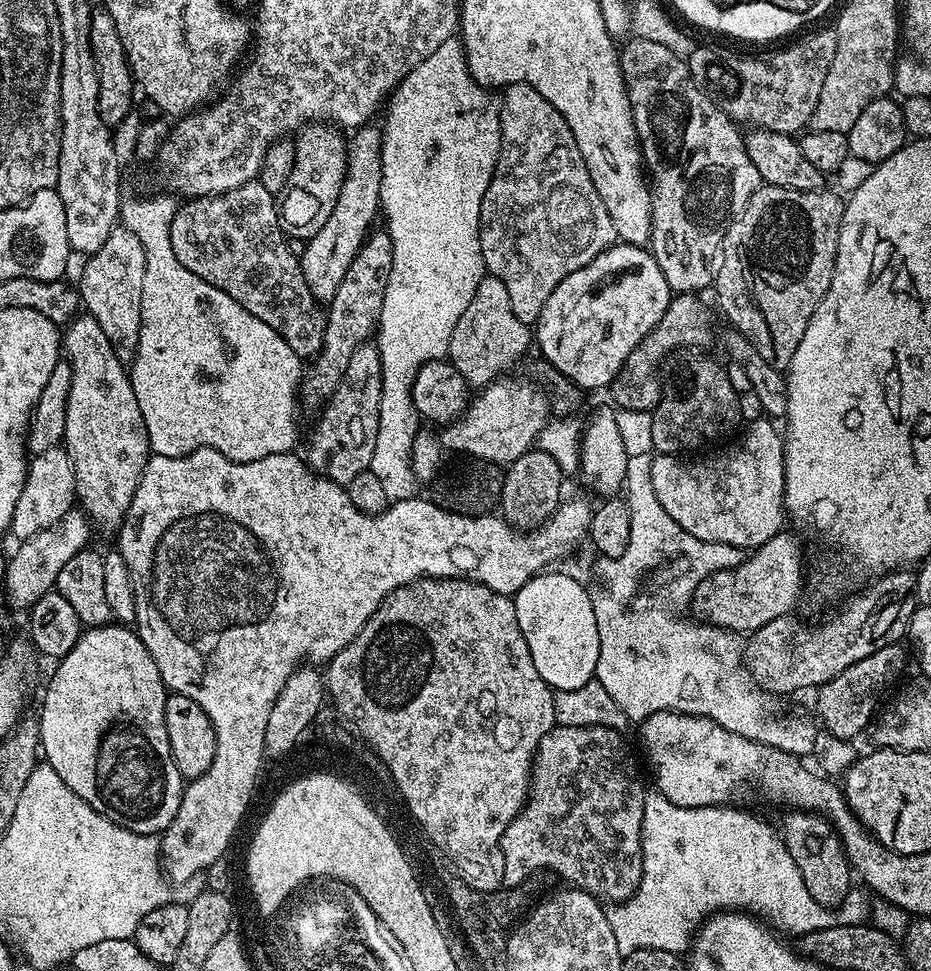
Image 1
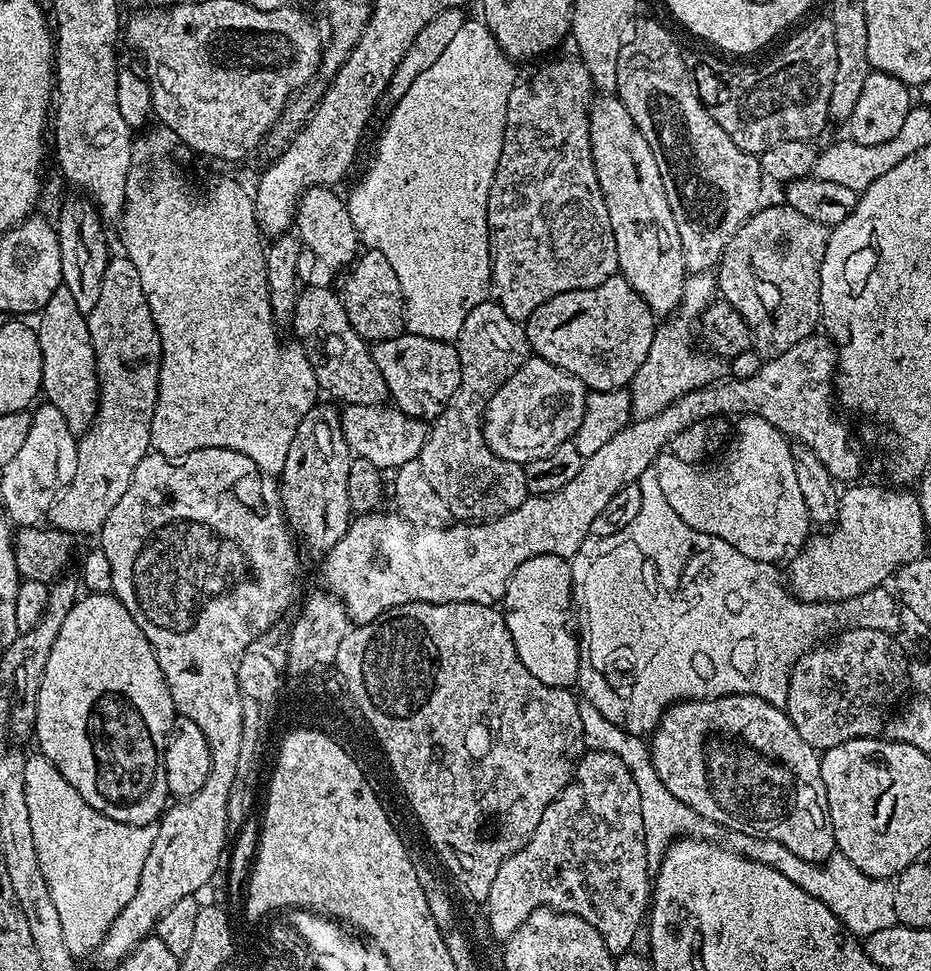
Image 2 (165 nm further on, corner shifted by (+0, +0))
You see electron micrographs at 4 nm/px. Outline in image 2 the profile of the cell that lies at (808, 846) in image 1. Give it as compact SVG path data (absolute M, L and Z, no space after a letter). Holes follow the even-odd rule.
M719 696L714 700L677 702L664 709L660 719L656 721L656 728L650 733L650 763L653 772L660 779L660 784L674 798L681 800L695 815L697 812L702 819L713 820L724 828L733 828L744 836L765 836L766 839L773 840L778 847L785 848L790 855L797 856L808 864L820 864L828 855L833 855L832 829L828 823L825 805L822 803L821 789L818 787L820 756L817 749L810 747L798 734L795 726L788 721L787 711L767 704L757 696Z

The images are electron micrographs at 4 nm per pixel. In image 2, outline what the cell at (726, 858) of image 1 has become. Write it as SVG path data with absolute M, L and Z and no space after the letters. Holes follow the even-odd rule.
M612 730L608 736L607 747L615 752L617 756L624 759L624 764L628 767L628 773L632 776L632 781L636 783L636 789L640 795L640 817L644 823L642 835L644 838L644 851L648 853L649 861L659 861L660 857L668 850L668 845L673 843L677 838L683 837L688 828L688 816L690 809L684 805L681 800L674 798L664 786L660 784L660 779L652 770L649 753L646 751L646 744L639 736L629 736L623 730Z

